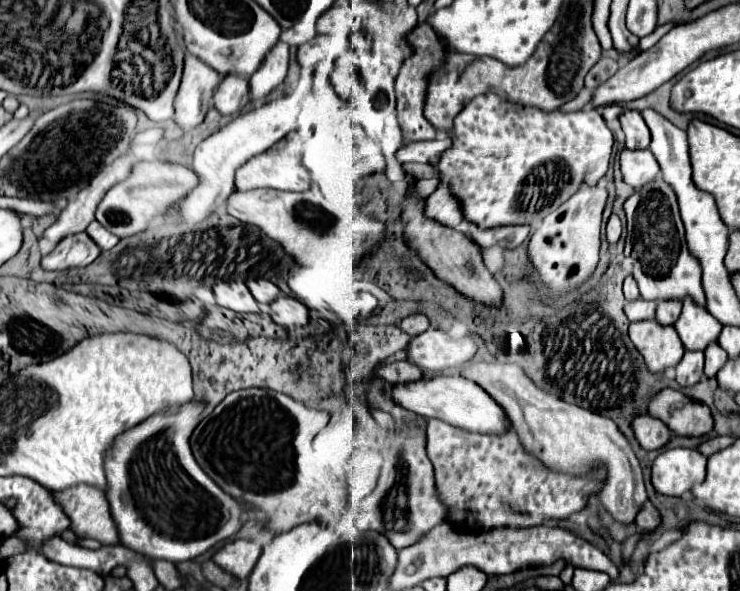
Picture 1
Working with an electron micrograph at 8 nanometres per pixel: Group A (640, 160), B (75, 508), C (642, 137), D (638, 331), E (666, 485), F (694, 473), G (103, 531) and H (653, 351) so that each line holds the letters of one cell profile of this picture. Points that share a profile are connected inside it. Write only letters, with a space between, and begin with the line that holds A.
A
B G
C
D H
E F

